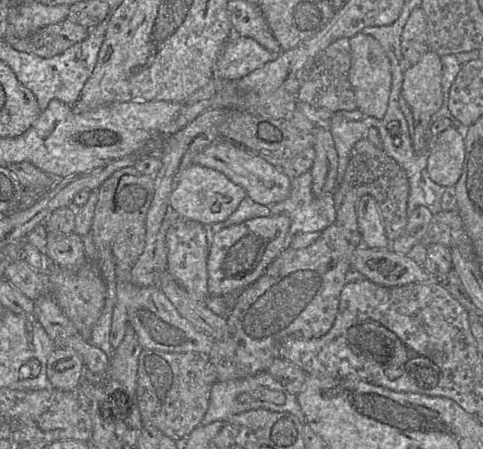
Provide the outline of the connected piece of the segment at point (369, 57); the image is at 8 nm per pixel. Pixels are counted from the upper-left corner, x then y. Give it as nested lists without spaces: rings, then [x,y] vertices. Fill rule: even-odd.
[[[359,33],[349,39],[352,63],[349,81],[355,93],[357,110],[363,115],[381,118],[386,113],[392,90],[391,63],[382,45],[374,37]]]

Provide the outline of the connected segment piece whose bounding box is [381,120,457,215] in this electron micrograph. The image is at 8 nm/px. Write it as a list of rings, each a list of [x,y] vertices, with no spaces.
[[[406,120],[398,121],[398,143],[395,147],[382,142],[382,149],[393,158],[406,172],[410,194],[409,210],[426,207],[433,215],[441,211],[457,209],[454,187],[441,186],[433,182],[427,172],[428,152],[418,153],[413,149]]]

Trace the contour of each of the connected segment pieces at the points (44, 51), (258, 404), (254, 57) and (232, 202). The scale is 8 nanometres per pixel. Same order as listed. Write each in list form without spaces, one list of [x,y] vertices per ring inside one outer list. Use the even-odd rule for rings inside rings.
[[[65,19],[42,27],[25,38],[17,38],[6,32],[3,39],[18,51],[49,58],[83,41],[88,33],[89,28]]]
[[[260,372],[244,379],[216,381],[211,388],[208,409],[200,425],[208,425],[215,421],[226,421],[234,415],[256,409],[288,412],[304,420],[297,395],[288,392],[280,382],[267,372]]]
[[[234,35],[224,45],[214,69],[214,78],[237,80],[276,58],[255,39]]]
[[[191,164],[180,173],[178,182],[170,191],[168,201],[180,216],[205,225],[226,221],[246,196],[245,190],[223,173]]]

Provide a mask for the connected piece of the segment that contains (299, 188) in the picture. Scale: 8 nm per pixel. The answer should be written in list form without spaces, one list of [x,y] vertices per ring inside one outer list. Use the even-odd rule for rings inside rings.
[[[308,171],[293,178],[291,180],[291,191],[288,198],[284,201],[269,205],[271,215],[288,215],[291,218],[291,229],[293,224],[292,218],[297,209],[300,209],[303,205],[307,205],[315,198],[311,194],[311,184],[312,177]]]

